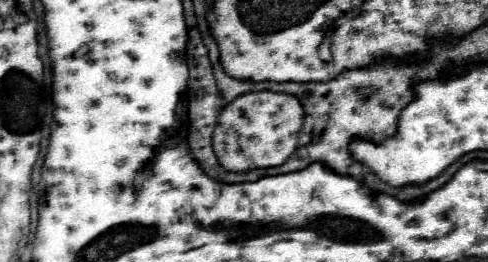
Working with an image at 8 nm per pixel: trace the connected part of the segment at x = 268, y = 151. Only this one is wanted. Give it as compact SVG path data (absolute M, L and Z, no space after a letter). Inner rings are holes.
M269 90L247 92L245 96L237 96L237 100L229 102L221 110L213 132L213 150L225 170L231 172L279 166L295 152L303 120L305 106L297 96ZM291 116L293 122L285 122L285 118Z

